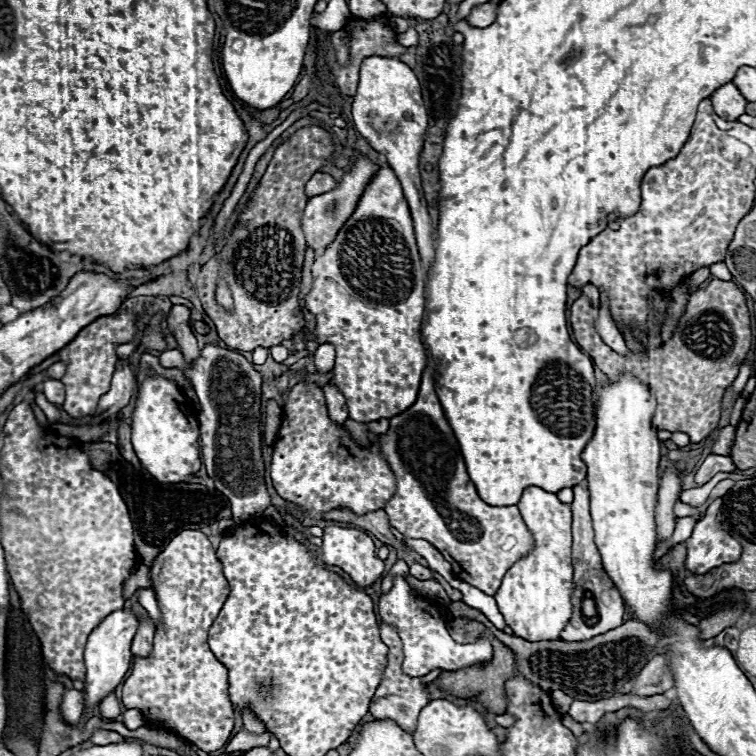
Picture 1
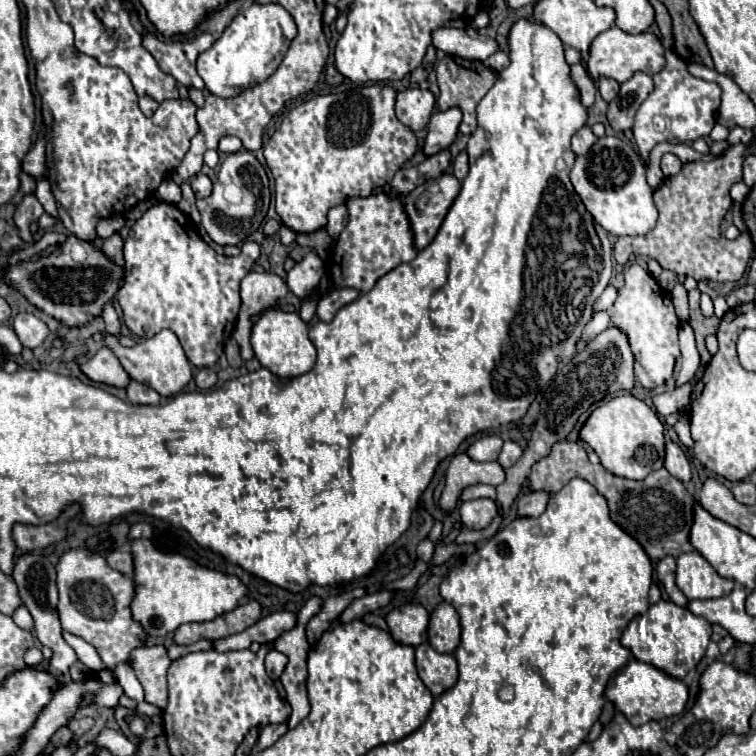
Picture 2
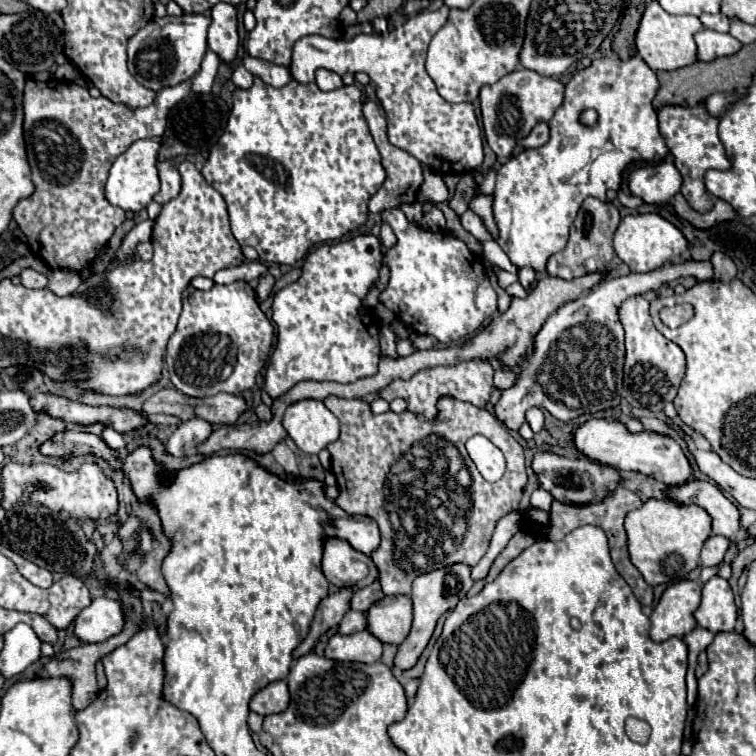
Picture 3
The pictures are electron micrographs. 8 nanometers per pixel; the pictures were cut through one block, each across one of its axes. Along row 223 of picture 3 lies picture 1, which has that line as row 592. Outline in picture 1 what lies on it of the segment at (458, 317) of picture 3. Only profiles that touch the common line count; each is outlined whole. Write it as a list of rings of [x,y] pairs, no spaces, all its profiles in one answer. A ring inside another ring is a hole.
[[[394,578],[394,586],[390,592],[382,594],[380,598],[380,616],[384,622],[396,626],[402,644],[404,644],[404,672],[408,676],[426,676],[428,672],[442,668],[442,670],[460,670],[472,664],[482,664],[492,658],[492,644],[482,634],[474,644],[460,644],[454,642],[448,632],[446,616],[426,598],[414,594],[404,578]]]

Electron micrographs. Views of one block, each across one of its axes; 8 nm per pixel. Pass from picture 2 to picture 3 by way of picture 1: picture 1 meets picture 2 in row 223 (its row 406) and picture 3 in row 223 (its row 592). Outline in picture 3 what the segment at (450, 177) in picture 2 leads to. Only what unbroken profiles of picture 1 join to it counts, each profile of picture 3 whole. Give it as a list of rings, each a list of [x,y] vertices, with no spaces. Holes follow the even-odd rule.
[[[484,194],[474,196],[472,202],[470,202],[470,210],[474,210],[478,216],[482,216],[488,230],[492,232],[492,236],[498,238],[498,228],[496,228],[494,216],[492,216],[492,196],[484,196]]]

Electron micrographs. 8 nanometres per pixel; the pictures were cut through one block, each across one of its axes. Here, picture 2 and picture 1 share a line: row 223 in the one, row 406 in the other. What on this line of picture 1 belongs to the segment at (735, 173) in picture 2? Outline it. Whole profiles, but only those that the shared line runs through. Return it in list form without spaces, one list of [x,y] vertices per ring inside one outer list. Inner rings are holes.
[[[714,278],[706,288],[692,292],[672,338],[658,348],[646,348],[642,354],[630,350],[628,356],[622,356],[606,346],[598,336],[596,318],[598,308],[590,304],[584,294],[570,308],[572,334],[582,352],[610,378],[616,378],[620,372],[632,372],[654,390],[658,400],[654,414],[656,428],[686,432],[690,442],[708,438],[718,426],[724,390],[738,376],[740,364],[752,344],[750,314],[742,290],[732,280]]]

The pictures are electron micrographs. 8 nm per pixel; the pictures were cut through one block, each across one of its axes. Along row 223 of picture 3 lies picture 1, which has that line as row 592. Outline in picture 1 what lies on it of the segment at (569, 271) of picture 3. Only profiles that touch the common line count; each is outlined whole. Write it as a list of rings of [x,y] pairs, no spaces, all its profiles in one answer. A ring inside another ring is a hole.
[[[580,484],[572,488],[574,490],[574,500],[572,500],[572,536],[574,536],[574,546],[572,546],[572,560],[574,560],[574,594],[572,594],[572,604],[574,604],[574,614],[568,622],[568,626],[562,630],[560,640],[566,642],[584,642],[594,636],[606,634],[612,628],[618,628],[624,622],[624,600],[616,586],[612,584],[610,576],[602,568],[602,560],[598,554],[598,548],[594,544],[594,530],[592,530],[592,518],[590,518],[590,506],[588,506],[588,490],[582,488]]]

